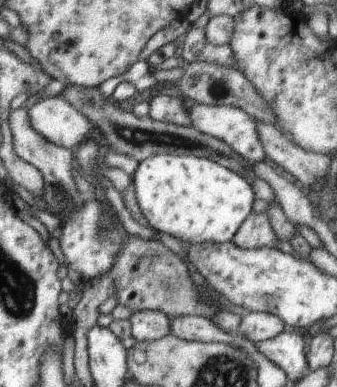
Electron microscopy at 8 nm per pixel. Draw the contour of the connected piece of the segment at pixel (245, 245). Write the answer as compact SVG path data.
M253 212L241 224L239 231L230 242L243 249L255 249L260 247L277 248L279 240L270 227L267 213L256 214Z

